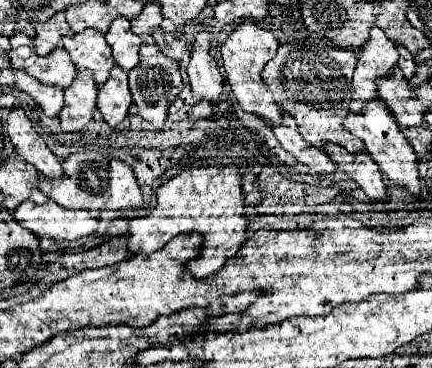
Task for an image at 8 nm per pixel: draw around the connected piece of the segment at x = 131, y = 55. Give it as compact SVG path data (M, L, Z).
M115 19L109 27L109 31L105 33L107 43L113 49L113 59L117 61L119 67L123 67L125 71L131 71L133 67L139 65L139 45L141 45L141 37L137 37L131 31L129 19Z

